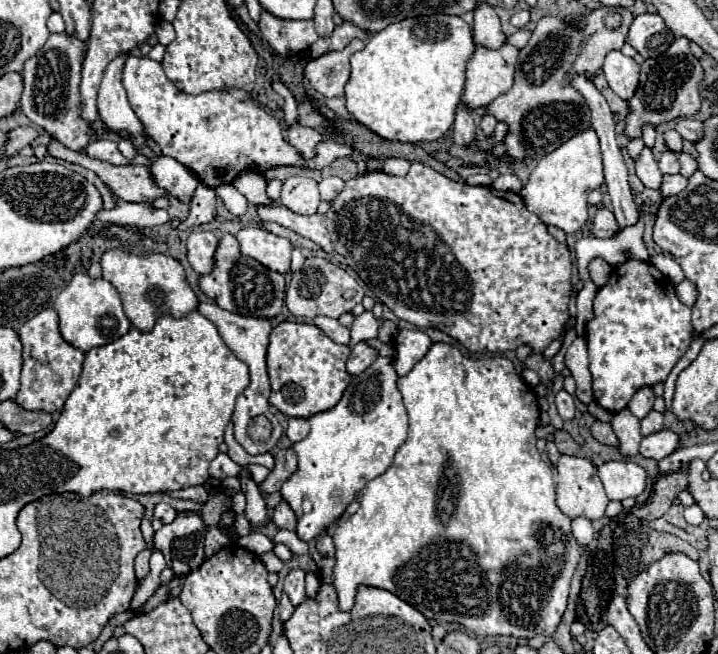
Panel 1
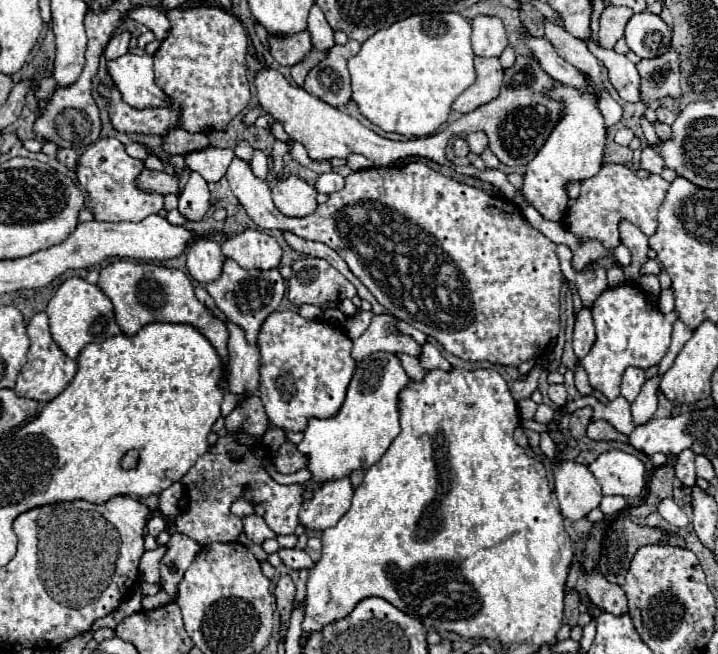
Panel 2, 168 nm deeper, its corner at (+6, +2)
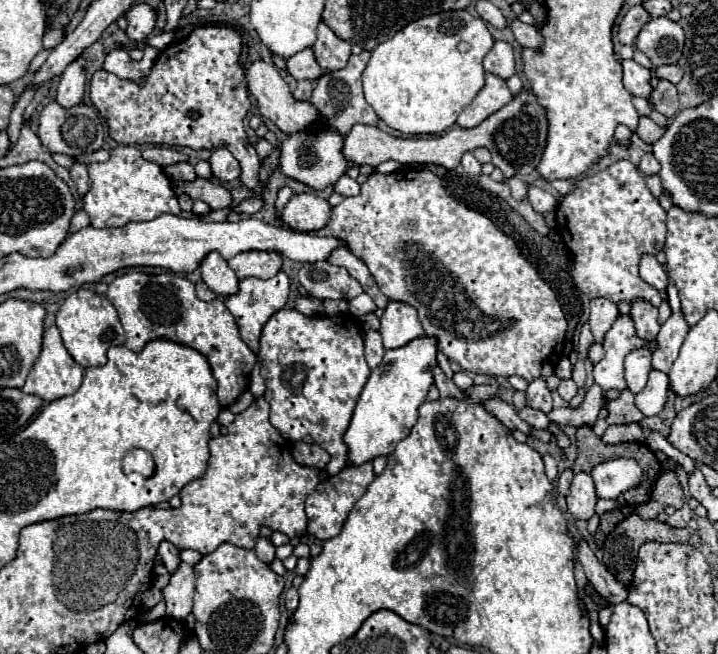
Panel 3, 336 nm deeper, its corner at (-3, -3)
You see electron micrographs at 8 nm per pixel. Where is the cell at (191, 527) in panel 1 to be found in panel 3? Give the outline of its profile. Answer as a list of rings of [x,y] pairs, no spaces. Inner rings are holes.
[[[180,563],[170,583],[162,589],[166,601],[166,617],[182,621],[192,611],[194,595],[194,571],[188,563]]]

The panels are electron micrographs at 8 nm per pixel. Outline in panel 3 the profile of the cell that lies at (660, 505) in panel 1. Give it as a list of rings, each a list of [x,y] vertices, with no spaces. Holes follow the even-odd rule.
[[[664,471],[656,479],[650,499],[644,505],[638,505],[636,513],[642,519],[654,519],[668,505],[672,505],[674,509],[680,509],[684,505],[684,493],[682,493],[682,487],[680,487],[674,471]]]

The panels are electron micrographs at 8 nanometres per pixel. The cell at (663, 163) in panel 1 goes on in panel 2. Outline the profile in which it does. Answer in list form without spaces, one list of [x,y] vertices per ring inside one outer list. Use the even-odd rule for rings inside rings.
[[[645,146],[641,152],[641,168],[645,168],[651,174],[659,174],[665,168],[665,164],[663,158],[651,146]]]

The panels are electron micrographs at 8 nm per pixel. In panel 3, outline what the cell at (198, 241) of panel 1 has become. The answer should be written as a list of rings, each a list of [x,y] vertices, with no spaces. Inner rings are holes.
[[[216,251],[210,253],[202,265],[202,281],[218,295],[218,297],[230,297],[238,293],[238,277],[236,273],[228,267],[226,259],[222,259]]]

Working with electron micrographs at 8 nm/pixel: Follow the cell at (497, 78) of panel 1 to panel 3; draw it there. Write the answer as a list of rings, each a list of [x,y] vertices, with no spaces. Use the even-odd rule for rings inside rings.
[[[486,73],[486,85],[476,95],[476,99],[460,113],[456,125],[464,127],[464,129],[476,127],[486,117],[490,117],[492,113],[502,109],[506,103],[510,103],[510,99],[512,99],[512,95],[506,87],[506,81],[492,75],[492,73]]]

